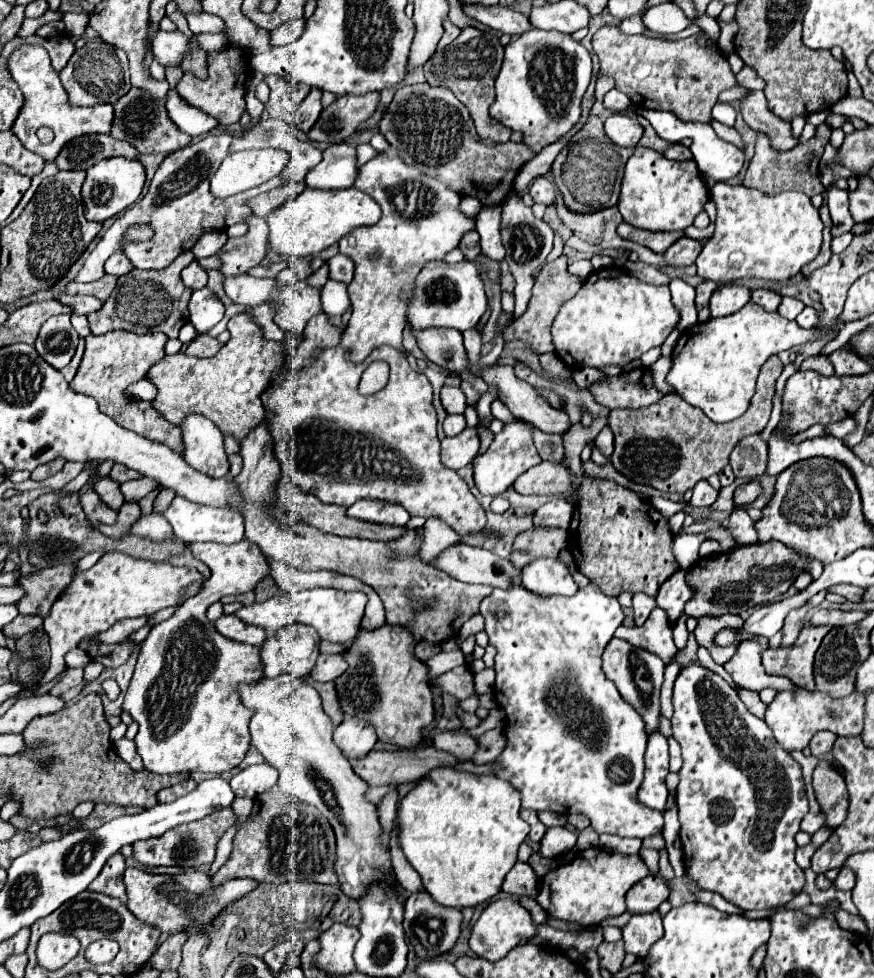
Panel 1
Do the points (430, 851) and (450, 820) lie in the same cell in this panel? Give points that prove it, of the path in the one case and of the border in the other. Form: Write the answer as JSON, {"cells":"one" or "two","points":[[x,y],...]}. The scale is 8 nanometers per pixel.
{"cells":"one","points":[[439,826]]}

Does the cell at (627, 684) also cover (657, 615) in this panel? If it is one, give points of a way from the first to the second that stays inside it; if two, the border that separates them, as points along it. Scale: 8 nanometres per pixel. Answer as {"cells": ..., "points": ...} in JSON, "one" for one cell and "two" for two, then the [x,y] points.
{"cells":"two","points":[[614,637],[626,640],[626,642],[629,642],[636,648],[643,648],[655,654],[664,661],[665,665]]}

